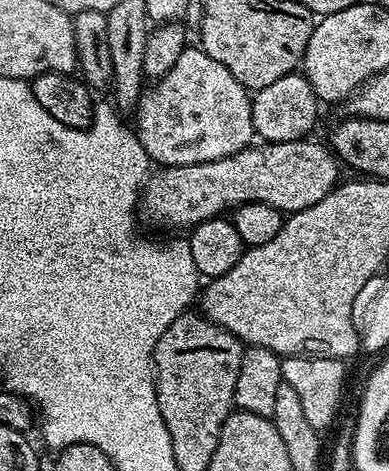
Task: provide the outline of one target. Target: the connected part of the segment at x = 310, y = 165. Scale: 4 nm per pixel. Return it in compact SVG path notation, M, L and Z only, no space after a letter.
M311 140L252 143L246 149L237 151L225 159L156 168L148 176L141 190L138 212L142 220L144 217L151 225L168 225L171 229L187 231L203 221L234 211L238 205L245 203L269 203L269 207L278 209L284 215L305 211L305 207L313 207L313 203L321 203L321 199L325 199L325 195L331 193L340 180L339 169L341 170L340 162L334 152L322 140L319 140L320 142Z

